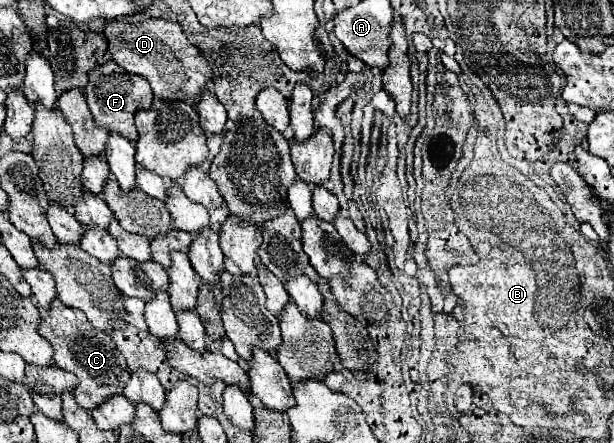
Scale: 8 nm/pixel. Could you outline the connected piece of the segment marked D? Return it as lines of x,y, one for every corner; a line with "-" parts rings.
147,19
141,23
121,23
111,21
103,31
109,53
117,65
121,65
129,73
167,73
167,97
175,97
175,101
187,101
197,105
201,99
201,91
209,89
213,83
211,65
201,57
199,49
189,43
183,29
175,21
165,19

